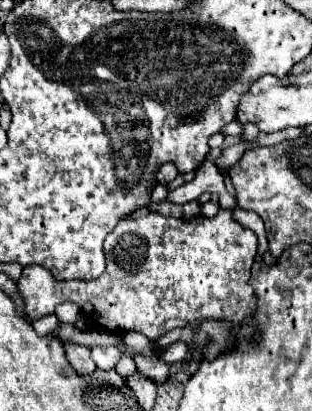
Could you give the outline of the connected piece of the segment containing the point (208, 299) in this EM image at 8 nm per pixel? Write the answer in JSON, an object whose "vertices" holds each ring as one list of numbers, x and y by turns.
{"vertices":[[219,210,219,214,215,218,207,218,207,216,193,216,193,218,173,218,173,216,161,216,161,214,147,214,143,218,137,218,137,220,121,220,113,232,109,232,109,236,105,238,105,256,107,256,107,268,103,272,103,276,99,276,97,280,91,280,91,282,81,282,81,280,55,280,53,274,43,268,43,266,25,266,23,268,23,274,21,274,21,286,19,286,19,280,17,280,17,288,25,300,25,316,35,322,47,314,51,314,55,310,55,306,63,304,63,302,75,302,83,308,83,314,87,318,87,322,95,328,105,328,105,330,113,330,117,334,123,334,123,332,141,332,145,334,147,338,155,340,157,336,173,330,173,328,179,328,181,324,201,324,205,320,223,320,223,322,231,322,233,326,239,326,241,322,245,322,253,310,255,310,255,296,253,296,253,288,249,284,249,276,251,276,251,266,253,266,253,258,257,254,257,236,253,230,237,224,233,218,231,218,231,210]]}

